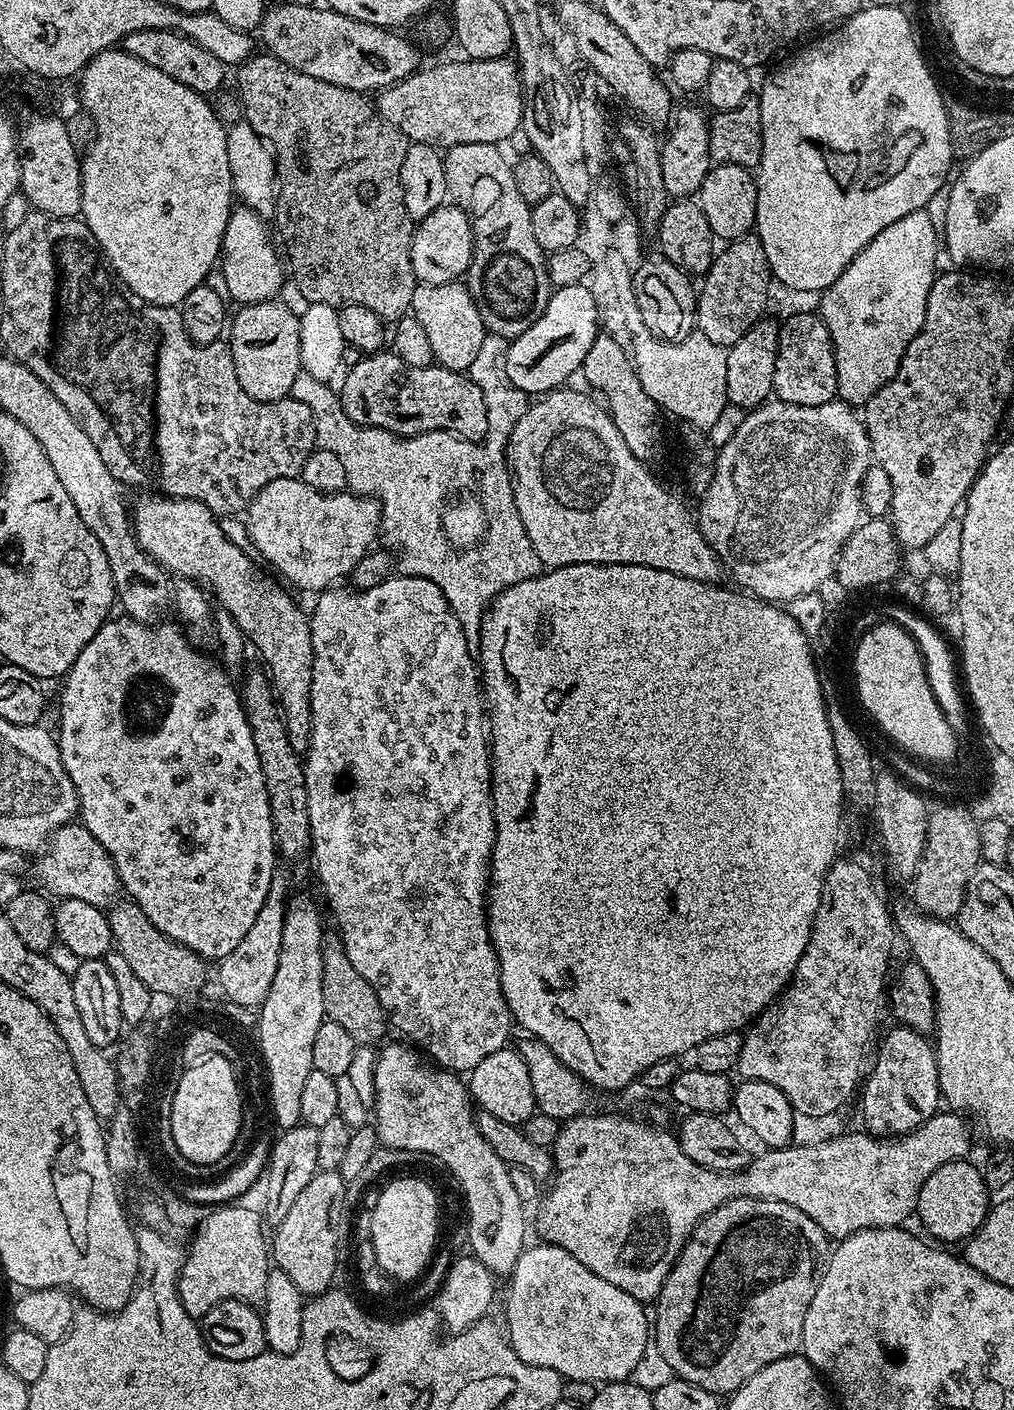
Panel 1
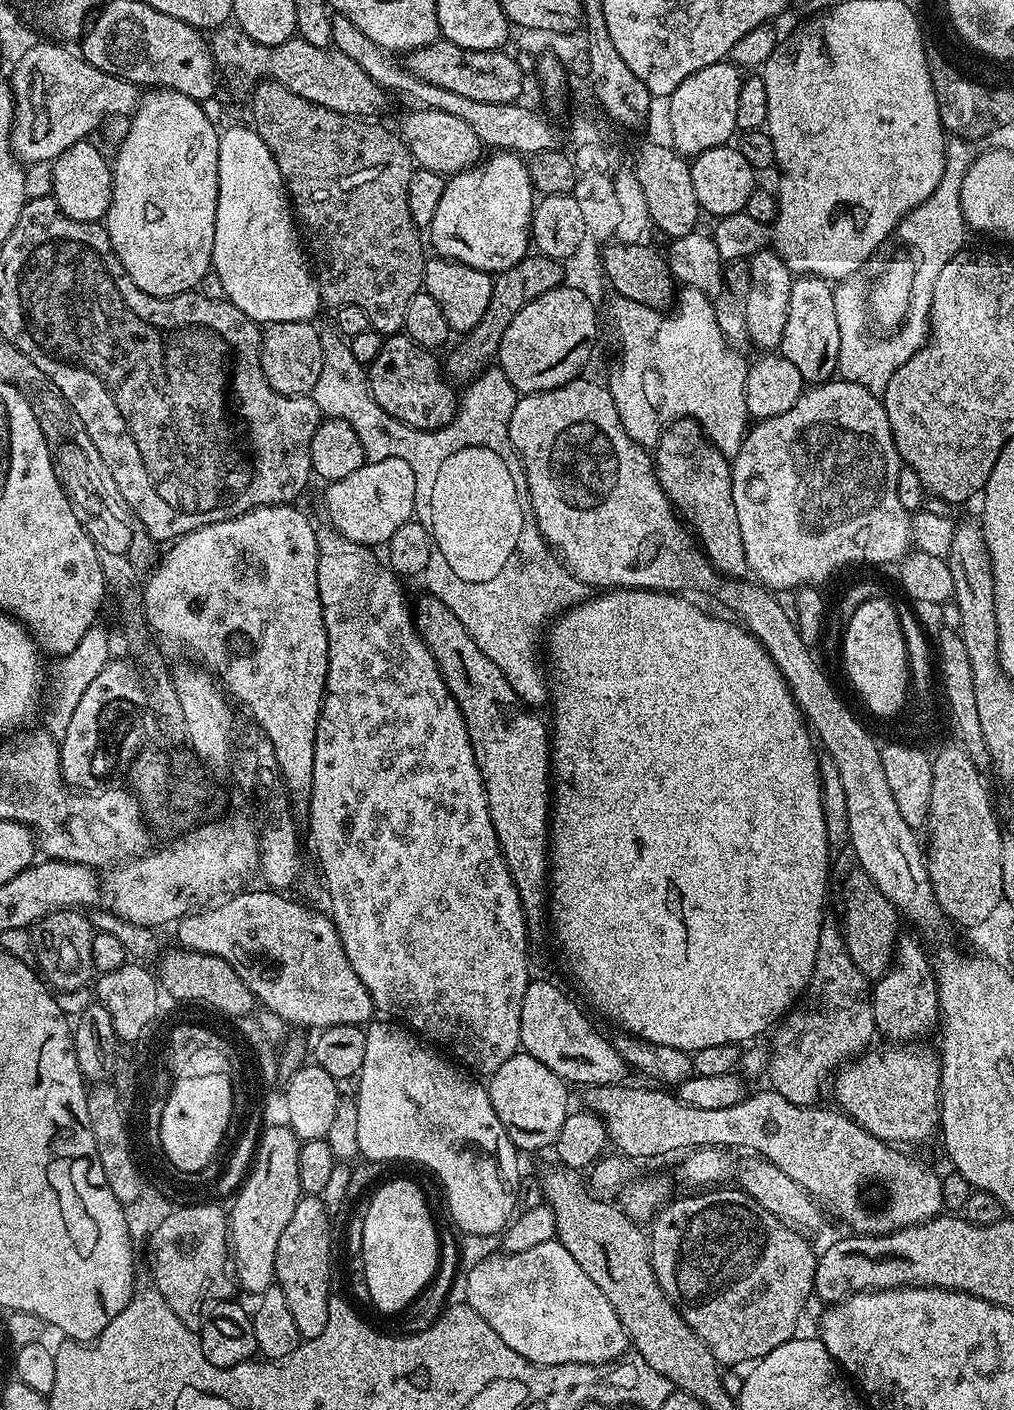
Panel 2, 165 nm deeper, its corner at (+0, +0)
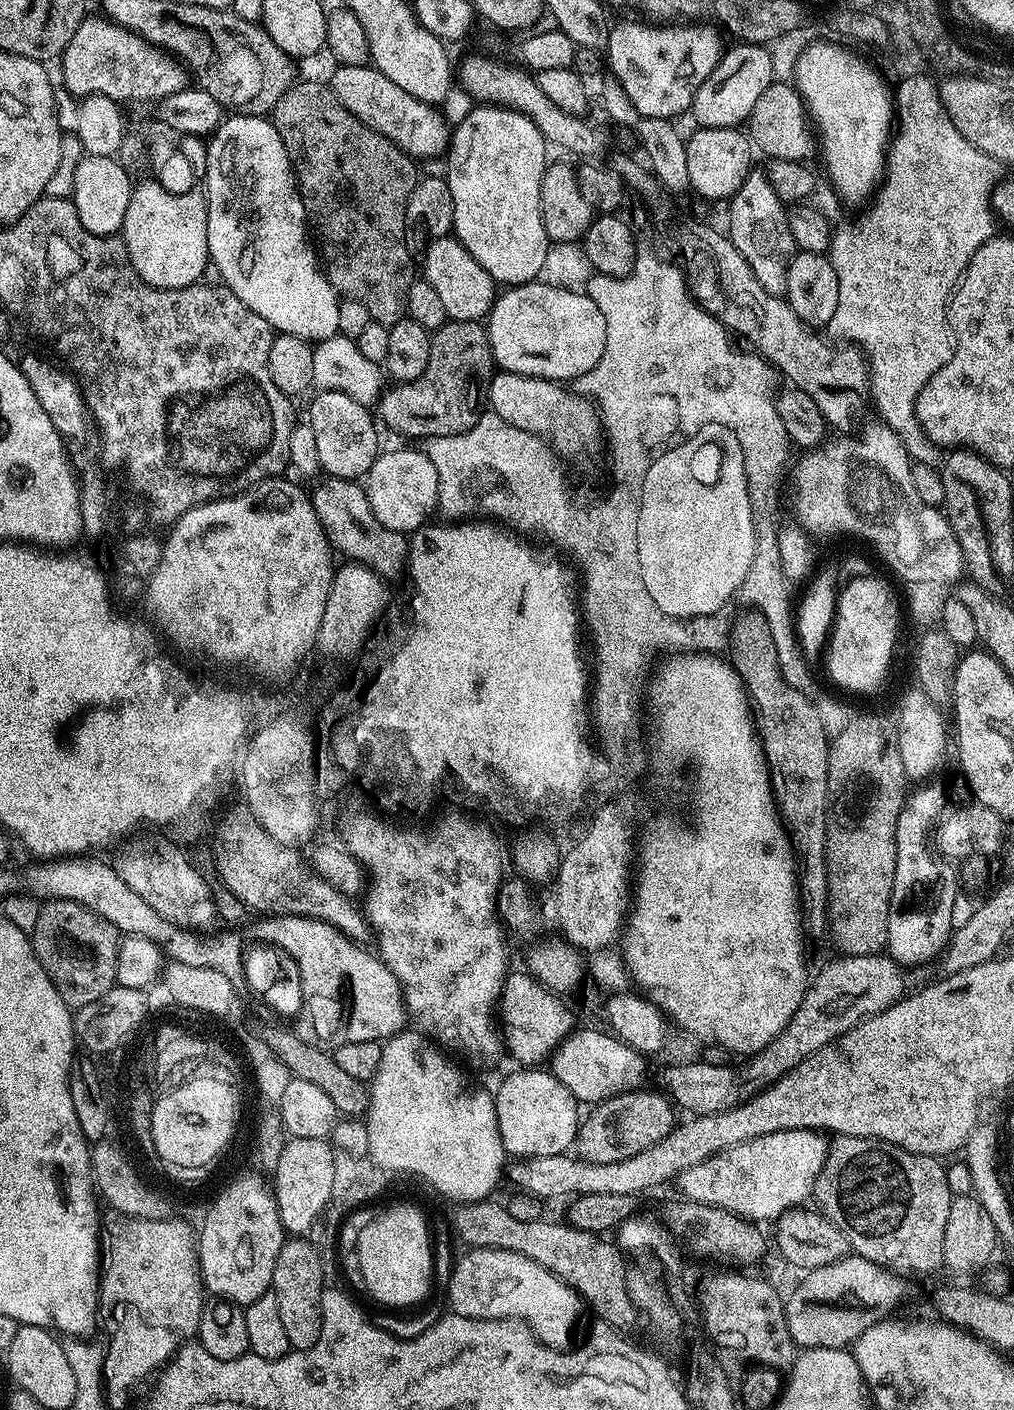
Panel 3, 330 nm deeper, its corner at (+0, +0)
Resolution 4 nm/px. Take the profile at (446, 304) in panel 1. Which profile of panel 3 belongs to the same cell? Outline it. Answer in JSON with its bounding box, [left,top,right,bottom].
[422,235,498,322]

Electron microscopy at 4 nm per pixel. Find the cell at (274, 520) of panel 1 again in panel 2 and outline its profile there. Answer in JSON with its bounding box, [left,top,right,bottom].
[324,458,416,545]

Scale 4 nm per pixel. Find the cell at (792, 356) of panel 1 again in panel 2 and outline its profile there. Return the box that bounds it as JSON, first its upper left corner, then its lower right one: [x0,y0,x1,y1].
[779,276,838,386]

